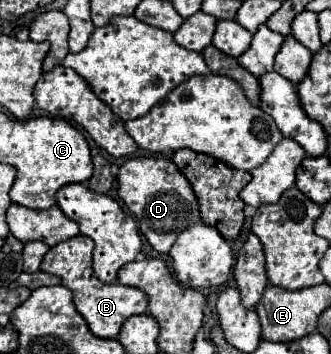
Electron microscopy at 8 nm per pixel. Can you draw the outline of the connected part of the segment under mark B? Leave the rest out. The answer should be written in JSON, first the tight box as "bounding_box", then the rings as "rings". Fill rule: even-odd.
{"bounding_box":[41,235,149,337],"rings":[[[77,235],[73,239],[67,239],[67,241],[51,247],[41,263],[41,269],[45,273],[59,275],[63,285],[73,291],[75,307],[83,315],[83,319],[87,321],[93,335],[117,337],[125,319],[129,319],[131,315],[147,313],[149,299],[141,289],[135,289],[135,287],[127,287],[121,283],[109,283],[109,285],[101,283],[91,269],[91,255],[93,255],[93,239]]]}

